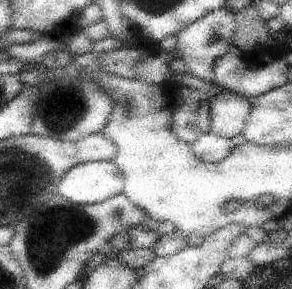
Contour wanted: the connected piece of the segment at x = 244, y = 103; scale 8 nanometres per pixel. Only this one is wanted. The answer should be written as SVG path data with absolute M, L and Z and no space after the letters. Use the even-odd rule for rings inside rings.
M221 90L209 96L211 105L211 132L231 139L246 128L251 113L250 99Z

